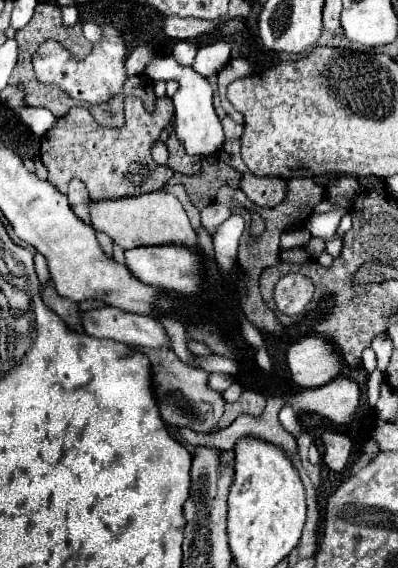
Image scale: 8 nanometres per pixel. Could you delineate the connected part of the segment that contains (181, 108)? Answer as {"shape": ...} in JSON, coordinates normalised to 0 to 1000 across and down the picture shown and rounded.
{"shape":[[[435,97],[389,100],[364,118],[364,129],[389,143],[435,139],[435,143],[450,146],[450,160],[440,164],[440,234],[450,238],[465,266],[475,273],[510,273],[510,276],[545,269],[565,245],[560,245],[555,213],[550,213],[550,206],[540,202],[540,192],[535,192],[530,146],[515,136],[505,136],[485,118],[465,118],[465,114],[445,111]]]}

